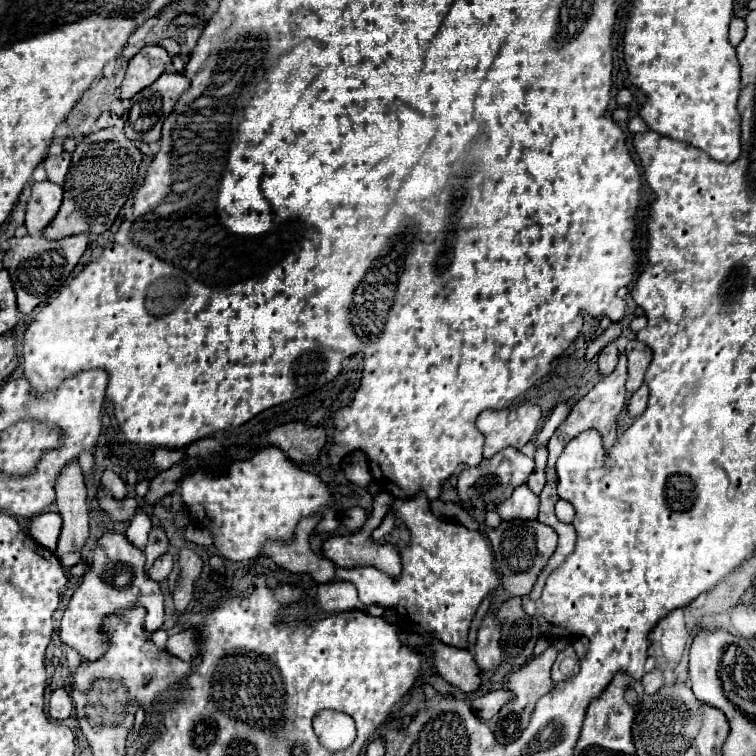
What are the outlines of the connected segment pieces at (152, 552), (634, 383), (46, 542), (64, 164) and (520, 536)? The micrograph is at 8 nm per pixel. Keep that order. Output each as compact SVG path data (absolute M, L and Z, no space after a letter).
M154 528L154 530L150 532L148 546L146 546L146 550L144 550L144 554L146 554L146 558L148 558L146 568L150 568L152 562L154 562L158 556L162 556L166 550L168 550L168 538L166 538L166 532L164 532L162 528Z
M632 340L626 346L626 358L628 358L628 380L626 380L626 390L636 392L642 382L648 364L652 362L652 350L642 344L640 340Z
M44 512L40 516L36 516L30 524L30 534L32 538L48 548L48 550L56 550L56 544L58 544L58 536L60 536L60 528L62 528L62 520L56 512Z
M62 152L60 156L48 156L44 160L44 168L46 168L48 180L50 182L56 182L56 184L62 184L64 182L66 172L68 172L68 166L70 166L70 154L68 152Z
M538 520L500 522L498 528L484 526L484 532L492 544L496 568L502 574L504 588L508 588L512 596L520 596L520 598L528 596L538 574L544 570L544 566L548 564L548 558L556 550L556 544L558 544L556 532Z

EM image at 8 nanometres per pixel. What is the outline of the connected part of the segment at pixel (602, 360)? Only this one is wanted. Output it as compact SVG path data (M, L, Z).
M612 342L612 344L604 346L602 352L598 354L598 366L600 366L600 372L602 372L604 376L612 374L614 368L616 368L616 362L618 362L618 348L616 348L616 344Z

